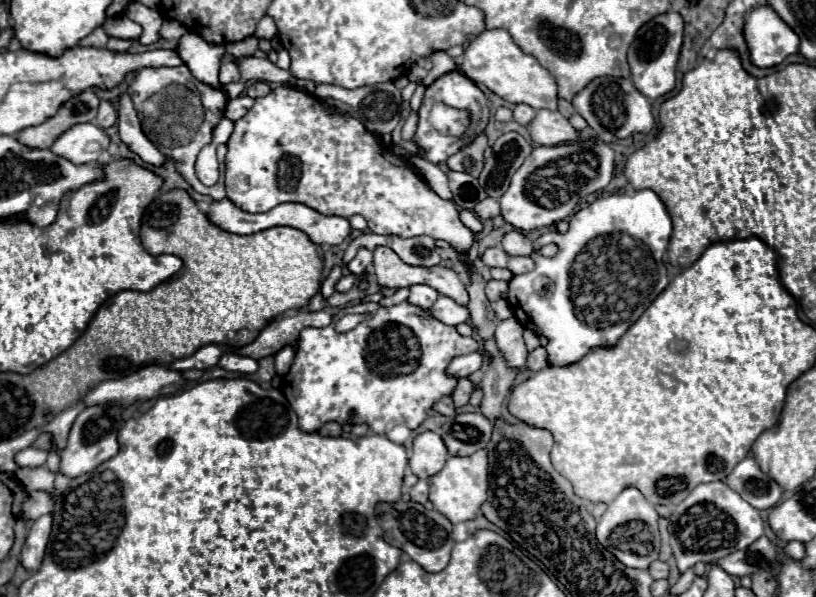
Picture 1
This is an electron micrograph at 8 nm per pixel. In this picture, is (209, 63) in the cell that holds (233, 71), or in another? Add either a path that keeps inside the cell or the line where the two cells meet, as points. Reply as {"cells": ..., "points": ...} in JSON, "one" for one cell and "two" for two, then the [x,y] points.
{"cells":"two","points":[[224,85],[220,83],[219,72],[222,61],[226,57]]}

